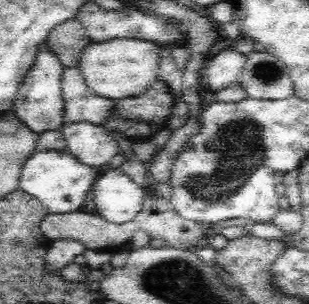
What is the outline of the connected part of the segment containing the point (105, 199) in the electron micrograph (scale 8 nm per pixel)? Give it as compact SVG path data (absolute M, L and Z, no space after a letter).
M120 167L107 170L94 183L96 214L107 222L125 224L141 211L145 192Z

